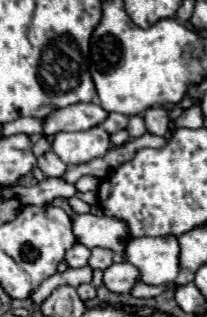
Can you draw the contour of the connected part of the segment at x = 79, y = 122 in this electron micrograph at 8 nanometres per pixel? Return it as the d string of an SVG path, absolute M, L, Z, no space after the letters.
M86 102L86 104L72 104L68 108L60 108L56 110L52 116L46 118L44 122L44 134L52 136L58 134L62 130L88 130L94 126L100 126L104 120L108 118L108 112L94 104L94 102Z

